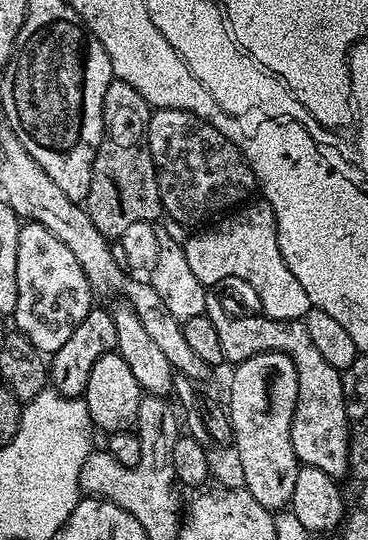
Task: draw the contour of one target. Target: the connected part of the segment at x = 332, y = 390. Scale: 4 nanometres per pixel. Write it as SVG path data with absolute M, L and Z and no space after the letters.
M214 294L207 295L204 315L216 326L220 334L222 355L231 365L239 364L261 352L283 352L292 358L298 379L296 410L292 414L292 450L296 450L299 465L319 468L324 474L342 478L350 470L350 427L344 402L342 372L328 364L316 350L302 318L273 320L261 314L233 316L226 312L222 300Z

